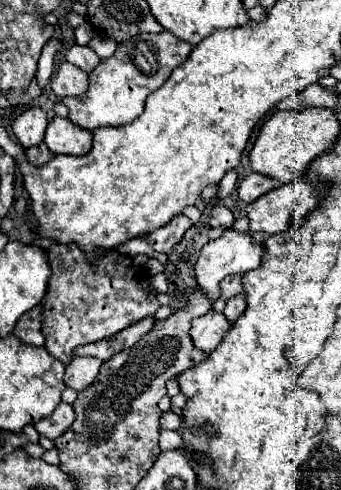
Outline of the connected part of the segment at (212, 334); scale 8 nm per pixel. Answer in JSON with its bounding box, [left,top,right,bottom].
[190,309,230,353]

